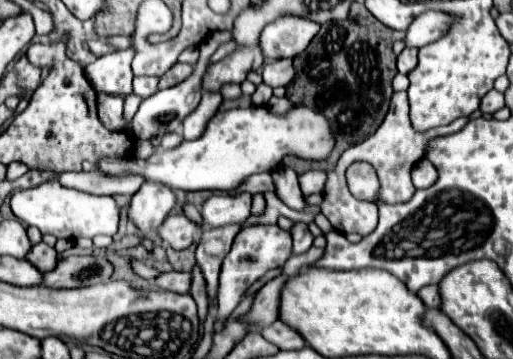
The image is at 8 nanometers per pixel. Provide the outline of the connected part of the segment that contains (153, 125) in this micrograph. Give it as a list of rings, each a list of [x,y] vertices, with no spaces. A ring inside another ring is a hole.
[[[205,62],[201,64],[201,68],[195,66],[193,74],[181,82],[179,86],[175,88],[167,88],[167,90],[159,90],[157,94],[153,94],[151,98],[143,100],[135,118],[133,118],[133,134],[135,138],[145,138],[145,140],[151,140],[151,138],[161,138],[163,134],[169,134],[169,132],[179,132],[181,128],[181,122],[185,120],[185,116],[189,116],[199,100],[201,100],[201,76],[203,76],[203,70],[205,70]]]

